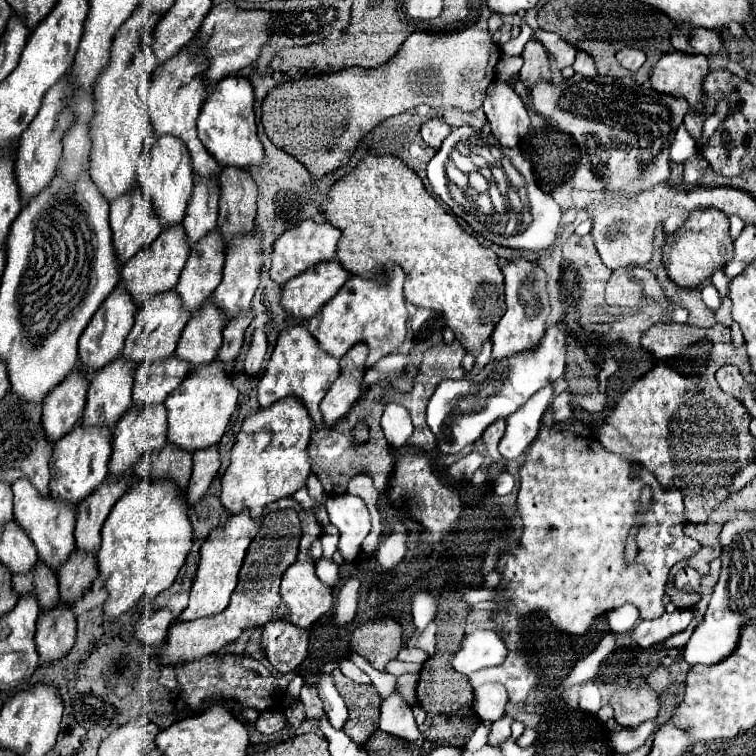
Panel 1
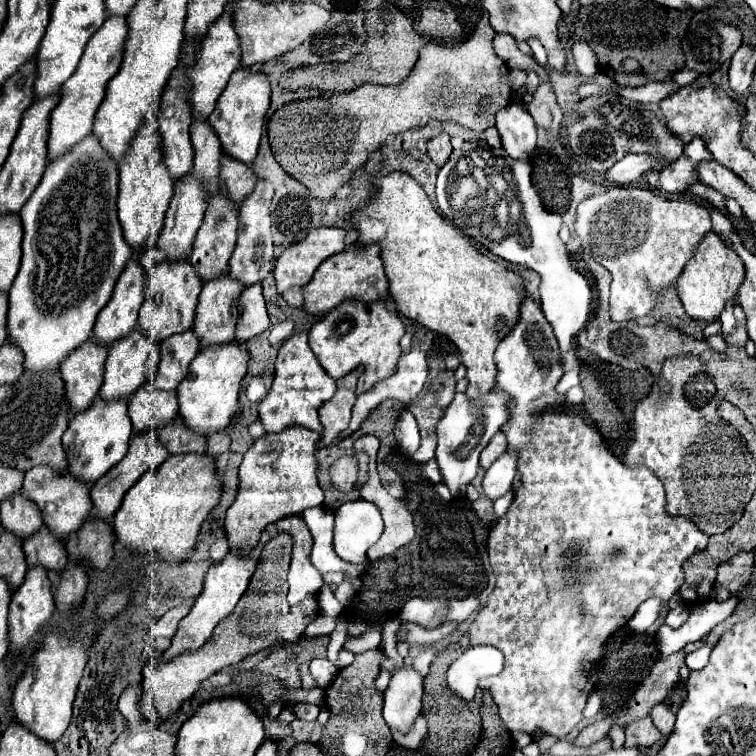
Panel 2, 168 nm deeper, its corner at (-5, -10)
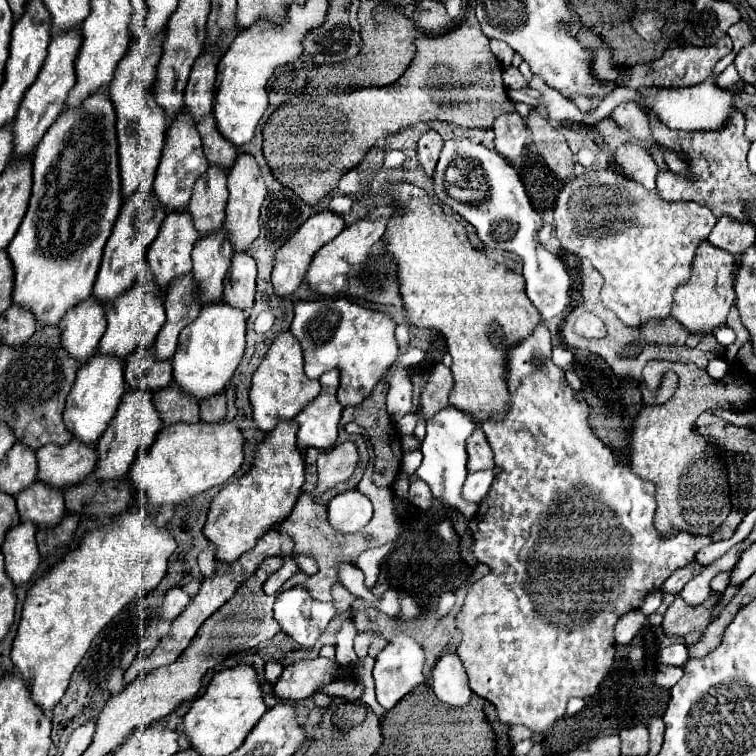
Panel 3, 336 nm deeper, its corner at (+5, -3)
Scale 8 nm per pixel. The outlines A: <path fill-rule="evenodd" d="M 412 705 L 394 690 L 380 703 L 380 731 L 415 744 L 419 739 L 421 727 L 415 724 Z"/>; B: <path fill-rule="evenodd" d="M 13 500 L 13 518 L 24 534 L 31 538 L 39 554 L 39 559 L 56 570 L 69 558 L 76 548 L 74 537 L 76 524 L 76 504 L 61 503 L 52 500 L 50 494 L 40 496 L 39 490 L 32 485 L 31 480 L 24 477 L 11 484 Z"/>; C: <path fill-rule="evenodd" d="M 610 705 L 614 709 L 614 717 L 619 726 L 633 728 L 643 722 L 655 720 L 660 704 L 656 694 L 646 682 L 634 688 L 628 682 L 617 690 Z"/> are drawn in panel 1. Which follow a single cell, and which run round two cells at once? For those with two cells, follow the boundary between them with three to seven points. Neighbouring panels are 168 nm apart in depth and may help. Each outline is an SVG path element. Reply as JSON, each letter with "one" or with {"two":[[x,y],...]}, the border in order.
{"A":"one","B":"one","C":"one"}

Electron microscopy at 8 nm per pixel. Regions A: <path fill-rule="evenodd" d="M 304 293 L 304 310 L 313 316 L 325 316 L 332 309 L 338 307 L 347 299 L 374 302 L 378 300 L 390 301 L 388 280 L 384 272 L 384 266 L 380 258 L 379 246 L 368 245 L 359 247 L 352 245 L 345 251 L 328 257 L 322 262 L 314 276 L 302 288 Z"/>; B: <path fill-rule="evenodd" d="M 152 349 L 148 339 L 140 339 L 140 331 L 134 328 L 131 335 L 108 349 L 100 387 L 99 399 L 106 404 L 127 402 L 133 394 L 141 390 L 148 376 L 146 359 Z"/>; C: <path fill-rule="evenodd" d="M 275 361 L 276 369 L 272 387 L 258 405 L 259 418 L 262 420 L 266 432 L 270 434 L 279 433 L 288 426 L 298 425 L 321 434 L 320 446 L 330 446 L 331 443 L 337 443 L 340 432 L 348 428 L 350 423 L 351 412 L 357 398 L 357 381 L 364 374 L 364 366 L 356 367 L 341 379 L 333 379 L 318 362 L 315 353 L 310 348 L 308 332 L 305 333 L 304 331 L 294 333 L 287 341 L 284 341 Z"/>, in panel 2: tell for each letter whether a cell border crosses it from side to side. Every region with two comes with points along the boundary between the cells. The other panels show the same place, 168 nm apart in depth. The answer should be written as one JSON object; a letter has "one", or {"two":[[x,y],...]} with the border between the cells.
{"A":"one","B":"one","C":{"two":[[336,380],[335,392],[318,410],[318,418],[323,427],[323,434]]}}

